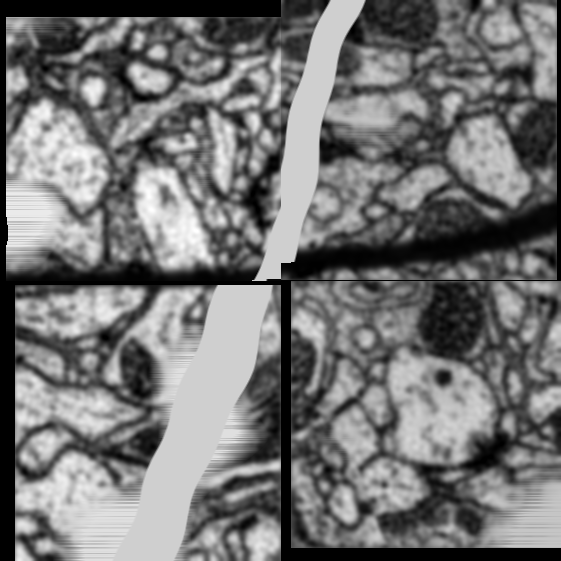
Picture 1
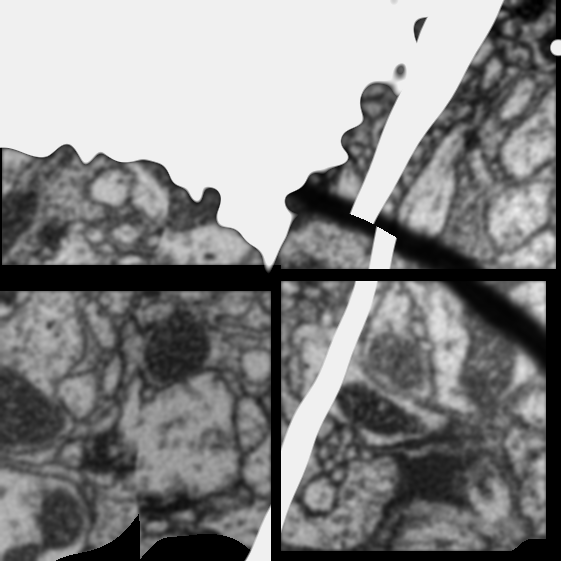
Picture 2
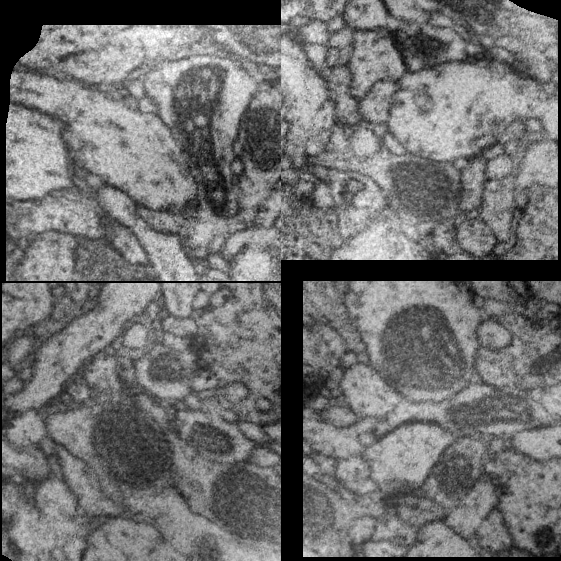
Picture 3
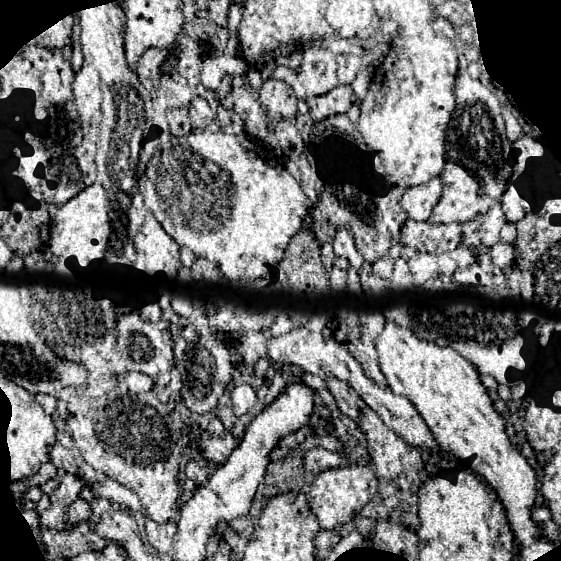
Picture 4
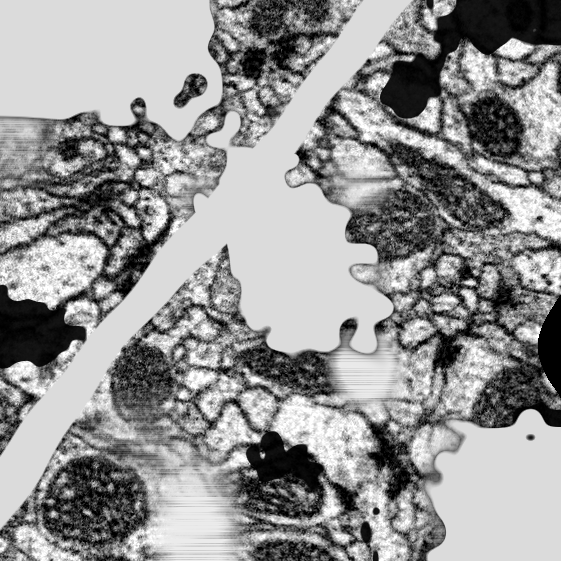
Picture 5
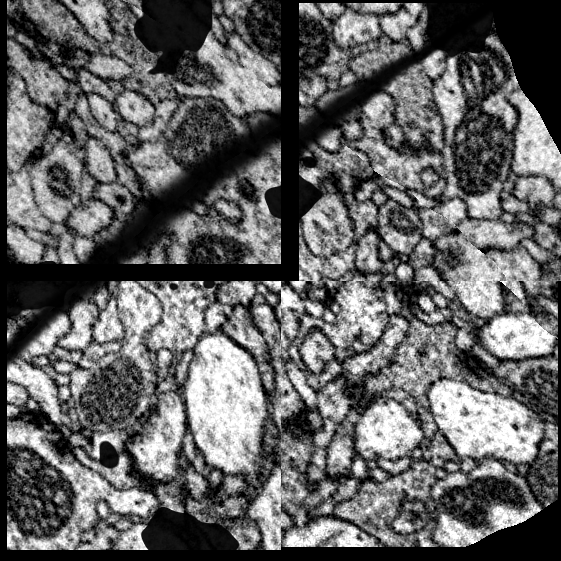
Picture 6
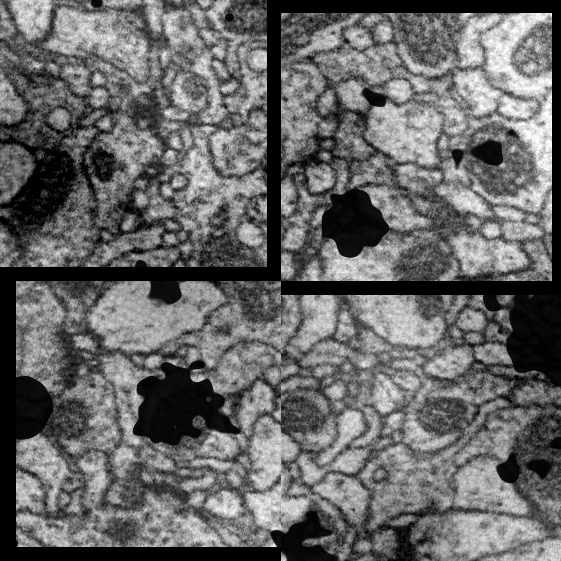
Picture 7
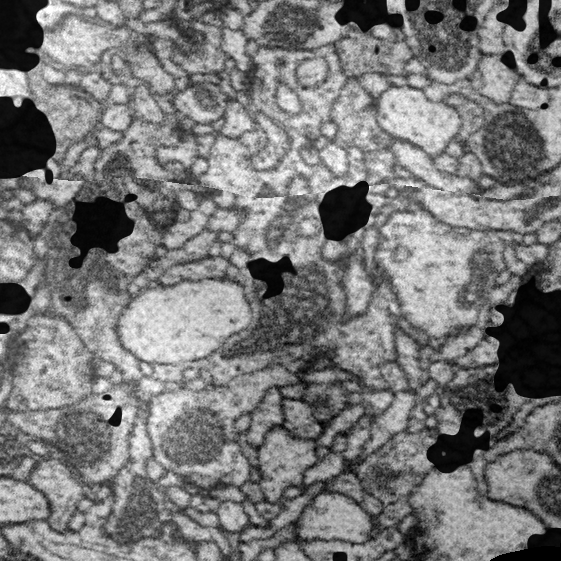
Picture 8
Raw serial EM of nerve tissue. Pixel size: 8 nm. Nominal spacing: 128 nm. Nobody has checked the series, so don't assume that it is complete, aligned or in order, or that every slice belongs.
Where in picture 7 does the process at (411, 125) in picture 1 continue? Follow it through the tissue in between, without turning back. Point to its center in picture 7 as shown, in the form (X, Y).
(377, 171)

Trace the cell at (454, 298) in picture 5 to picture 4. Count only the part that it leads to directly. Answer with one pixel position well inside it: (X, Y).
(247, 107)

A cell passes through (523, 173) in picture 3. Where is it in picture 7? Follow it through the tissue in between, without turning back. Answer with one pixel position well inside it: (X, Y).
(483, 485)

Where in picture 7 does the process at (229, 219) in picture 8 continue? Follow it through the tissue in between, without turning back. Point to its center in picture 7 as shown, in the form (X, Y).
(160, 210)

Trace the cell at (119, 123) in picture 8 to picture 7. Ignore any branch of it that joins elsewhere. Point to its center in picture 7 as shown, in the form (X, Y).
(98, 98)

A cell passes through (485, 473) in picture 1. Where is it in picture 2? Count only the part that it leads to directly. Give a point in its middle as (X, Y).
(156, 527)

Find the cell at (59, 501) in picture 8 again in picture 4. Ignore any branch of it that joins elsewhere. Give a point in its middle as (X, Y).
(544, 421)

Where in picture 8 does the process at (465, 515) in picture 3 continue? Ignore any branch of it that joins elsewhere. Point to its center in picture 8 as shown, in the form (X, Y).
(495, 79)

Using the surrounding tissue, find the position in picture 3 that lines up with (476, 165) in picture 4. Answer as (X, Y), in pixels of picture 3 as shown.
(396, 49)

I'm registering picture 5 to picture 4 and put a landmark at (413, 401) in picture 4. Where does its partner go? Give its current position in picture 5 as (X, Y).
(23, 253)

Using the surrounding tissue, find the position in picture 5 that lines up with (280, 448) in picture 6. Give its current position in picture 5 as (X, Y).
(2, 236)

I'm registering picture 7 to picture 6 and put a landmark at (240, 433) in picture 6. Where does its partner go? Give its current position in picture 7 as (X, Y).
(97, 322)

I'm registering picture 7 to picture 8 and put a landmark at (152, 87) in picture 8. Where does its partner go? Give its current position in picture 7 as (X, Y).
(130, 73)

